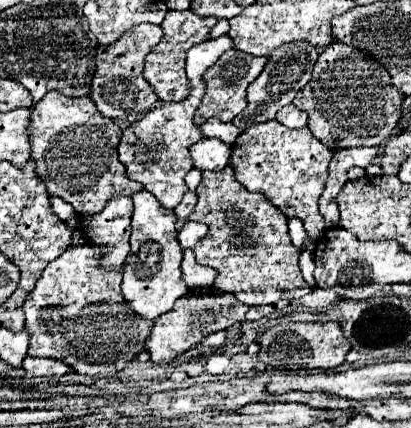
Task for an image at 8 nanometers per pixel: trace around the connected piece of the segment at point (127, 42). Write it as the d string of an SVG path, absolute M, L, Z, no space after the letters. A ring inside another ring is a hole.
M139 24L133 30L125 32L121 36L119 42L115 42L113 46L101 46L97 52L97 68L93 74L93 84L91 84L91 100L95 102L97 110L113 120L129 120L135 122L137 118L141 118L145 112L149 112L155 102L157 102L157 94L153 94L149 82L145 82L143 78L143 64L145 64L145 56L149 54L149 50L153 50L153 46L157 46L157 42L161 40L161 28L153 26L153 24Z

